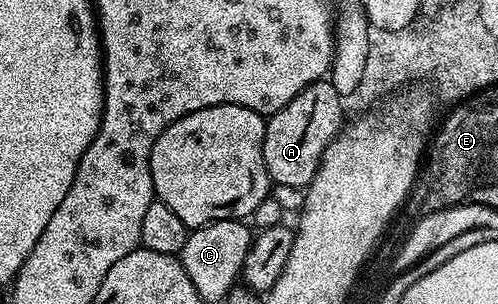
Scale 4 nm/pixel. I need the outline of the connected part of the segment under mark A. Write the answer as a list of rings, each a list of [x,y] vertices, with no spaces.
[[[323,79],[304,87],[292,103],[269,114],[264,135],[264,163],[275,186],[302,191],[312,183],[327,147],[342,130],[342,101],[343,94],[333,80]]]

